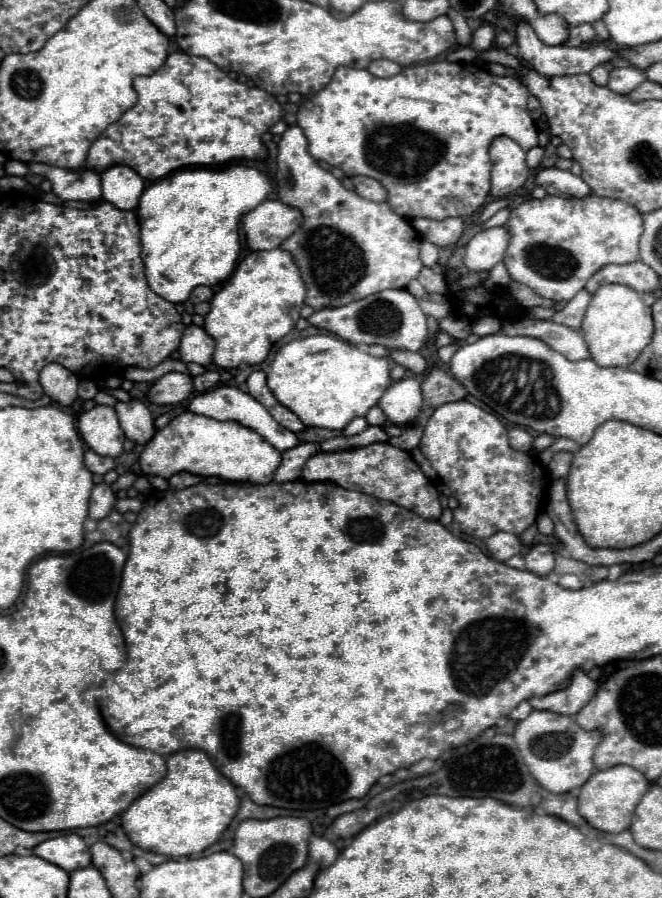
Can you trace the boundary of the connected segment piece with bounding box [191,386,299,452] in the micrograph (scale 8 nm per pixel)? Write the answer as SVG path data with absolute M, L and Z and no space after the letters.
M219 386L219 388L213 388L205 394L197 394L193 400L191 400L191 412L195 414L203 414L203 416L209 416L209 418L215 418L215 420L233 420L233 422L241 422L243 426L249 426L251 430L257 430L257 434L261 434L273 448L277 448L279 452L285 452L293 446L299 444L295 432L279 426L273 416L253 398L249 396L247 392L243 392L241 388L235 388L235 386Z

